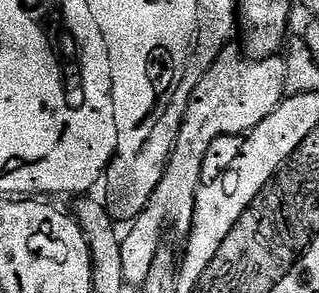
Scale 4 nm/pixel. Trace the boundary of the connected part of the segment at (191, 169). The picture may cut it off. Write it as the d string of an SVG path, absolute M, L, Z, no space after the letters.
M229 42L225 45L193 92L192 103L186 110L181 132L174 142L165 173L159 182L160 191L156 201L160 206L175 210L182 206L192 209L197 190L203 183L201 167L205 164L205 151L208 150L209 143L216 136L252 132L255 126L259 126L259 122L263 122L263 118L271 115L286 99L285 64L280 60L280 55L260 58L244 56L234 44Z

